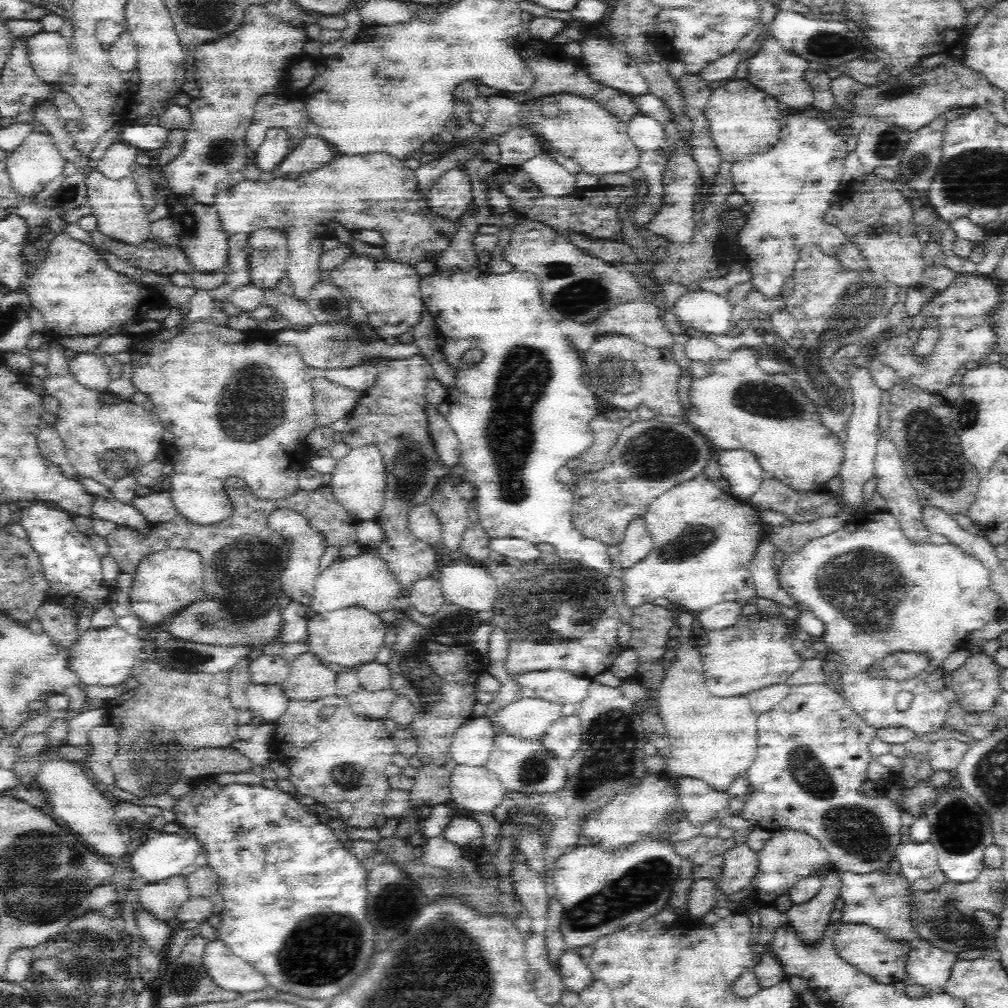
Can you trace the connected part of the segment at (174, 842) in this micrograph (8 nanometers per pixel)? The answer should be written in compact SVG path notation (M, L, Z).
M160 832L155 838L147 839L132 853L131 865L136 883L160 883L172 877L185 875L194 868L194 860L200 856L201 844L190 836Z

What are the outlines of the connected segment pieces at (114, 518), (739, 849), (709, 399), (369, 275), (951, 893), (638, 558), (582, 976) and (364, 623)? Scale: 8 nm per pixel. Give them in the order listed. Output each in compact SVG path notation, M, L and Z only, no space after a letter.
M88 492L88 495L92 499L95 518L110 520L118 526L127 526L140 533L146 533L149 530L149 522L131 504L120 502L115 498L107 499L99 494L91 494L91 492Z
M738 843L724 854L724 880L720 896L731 895L734 892L749 888L759 874L761 850L750 848L750 844Z
M740 346L731 350L725 360L714 362L713 371L708 376L693 379L689 394L692 408L684 419L717 451L744 448L754 453L766 479L781 480L797 491L825 488L827 482L842 472L846 441L842 442L839 434L822 423L820 405L804 393L796 376L784 372L769 374L760 368L760 353L764 351L763 346Z
M352 253L340 264L325 273L325 279L344 290L348 298L360 302L368 312L369 322L383 340L400 336L420 322L425 312L418 290L418 275L406 263L394 260L376 260Z
M985 867L974 881L947 881L937 890L909 894L909 921L918 940L954 955L976 949L995 949L995 937L1007 900L1002 868Z
M644 518L634 521L628 528L626 538L619 545L618 566L622 568L624 573L641 563L650 554L654 544Z
M564 952L557 961L557 971L564 979L565 988L572 992L582 992L593 978L584 959L577 953Z
M348 607L333 610L328 614L315 614L306 622L306 643L309 651L324 665L338 670L351 670L358 665L375 660L376 654L383 648L384 633L388 625L362 607Z

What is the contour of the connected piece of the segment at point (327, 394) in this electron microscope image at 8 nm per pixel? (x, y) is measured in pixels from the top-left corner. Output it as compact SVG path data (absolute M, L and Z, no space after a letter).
M376 376L364 389L354 389L332 382L327 378L316 377L311 381L314 402L316 406L316 417L319 418L320 426L330 427L334 422L347 419L356 409L360 400L370 394L375 384L379 383L379 376Z

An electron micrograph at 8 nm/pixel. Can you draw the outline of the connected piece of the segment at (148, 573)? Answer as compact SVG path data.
M164 548L150 552L138 562L129 592L130 613L144 620L152 630L165 626L184 607L201 596L203 566L200 555L190 548Z

